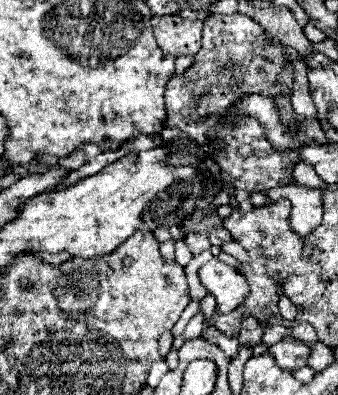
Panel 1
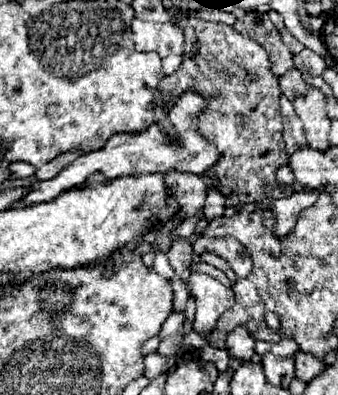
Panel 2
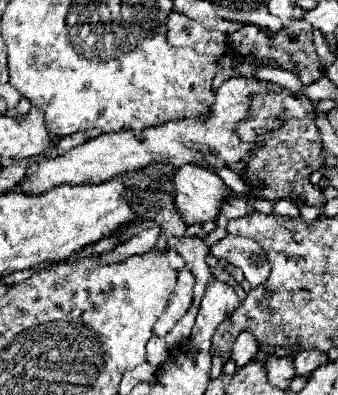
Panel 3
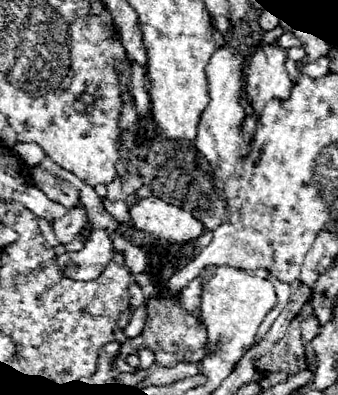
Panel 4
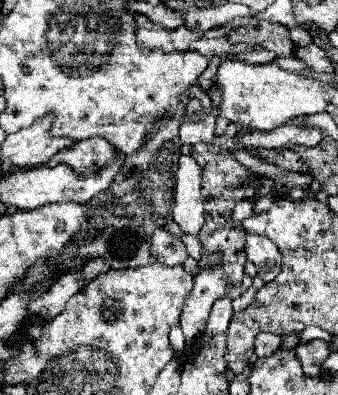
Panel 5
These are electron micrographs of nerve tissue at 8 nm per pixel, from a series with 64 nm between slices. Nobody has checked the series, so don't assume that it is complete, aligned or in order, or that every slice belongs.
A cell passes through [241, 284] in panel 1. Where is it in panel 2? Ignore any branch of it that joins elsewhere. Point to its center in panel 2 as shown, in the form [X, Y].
[212, 299]

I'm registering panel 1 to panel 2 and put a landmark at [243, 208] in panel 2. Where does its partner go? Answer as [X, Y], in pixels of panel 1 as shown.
[264, 199]

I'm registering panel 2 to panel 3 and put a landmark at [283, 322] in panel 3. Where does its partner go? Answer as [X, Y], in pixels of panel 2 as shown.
[278, 320]

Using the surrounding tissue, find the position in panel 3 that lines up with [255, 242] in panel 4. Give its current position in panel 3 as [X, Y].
[187, 107]

